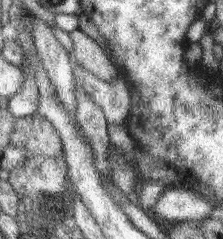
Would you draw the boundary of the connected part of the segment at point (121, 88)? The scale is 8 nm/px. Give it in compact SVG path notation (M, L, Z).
M77 64L73 68L73 75L76 83L82 81L86 85L91 100L103 109L108 122L126 127L132 96L128 82L122 75L112 82L106 82Z

